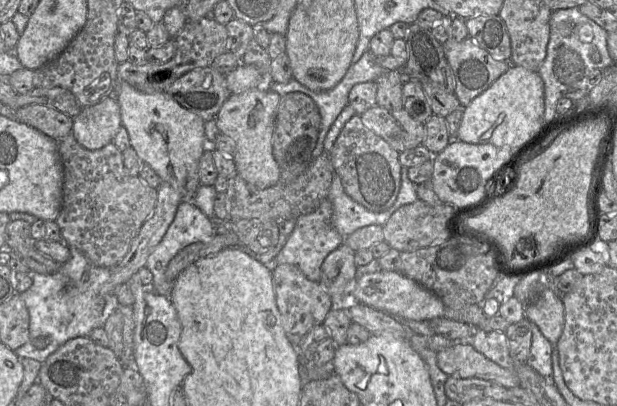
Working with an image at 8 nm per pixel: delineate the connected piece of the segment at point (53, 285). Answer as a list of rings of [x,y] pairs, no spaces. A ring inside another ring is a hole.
[[[69,247],[70,258],[60,265],[53,274],[30,272],[33,283],[29,289],[20,294],[26,304],[30,316],[29,340],[16,350],[20,358],[31,358],[43,363],[68,340],[76,337],[89,337],[93,329],[103,327],[107,317],[115,311],[115,297],[106,300],[101,296],[101,288],[110,277],[110,270],[93,265],[85,255],[76,248]]]

